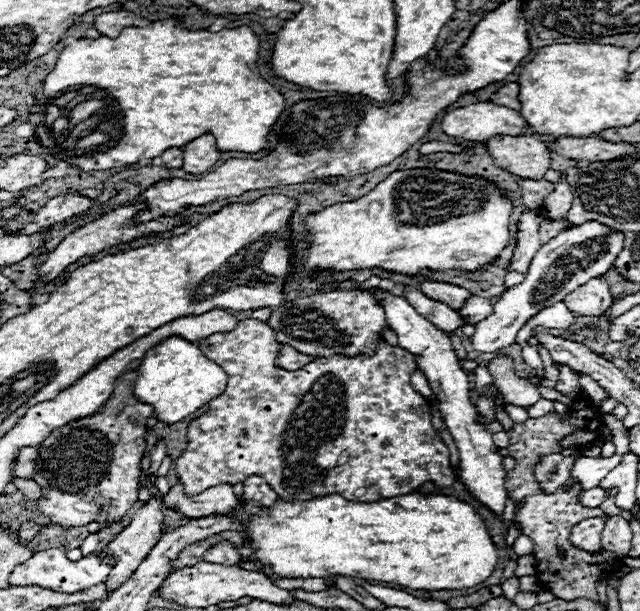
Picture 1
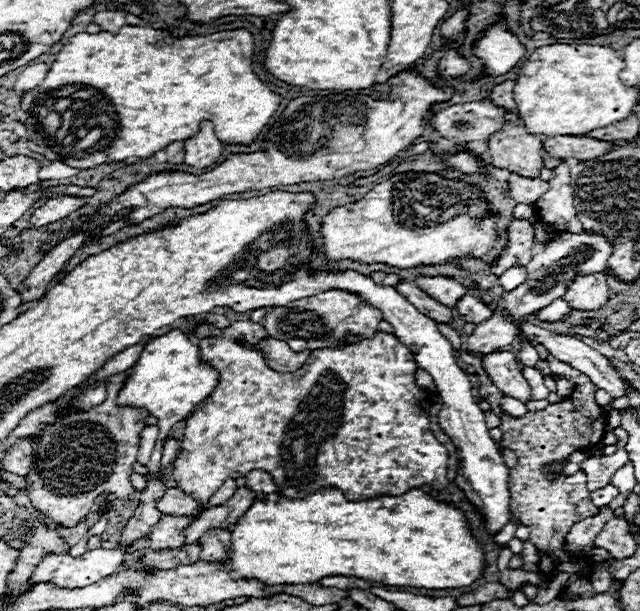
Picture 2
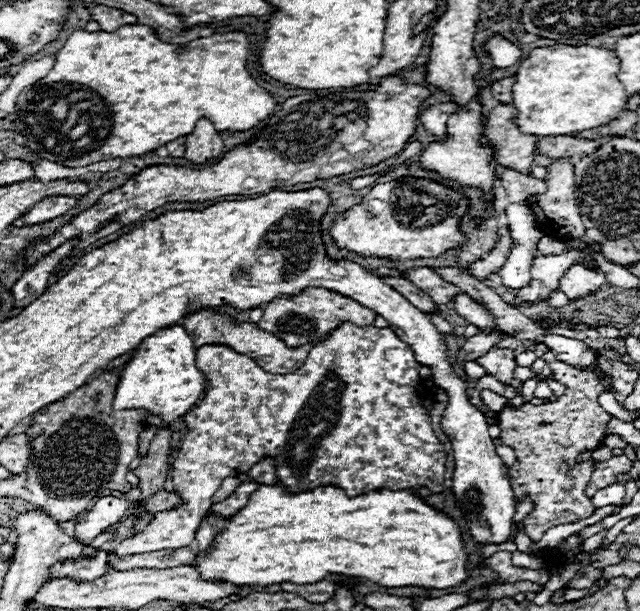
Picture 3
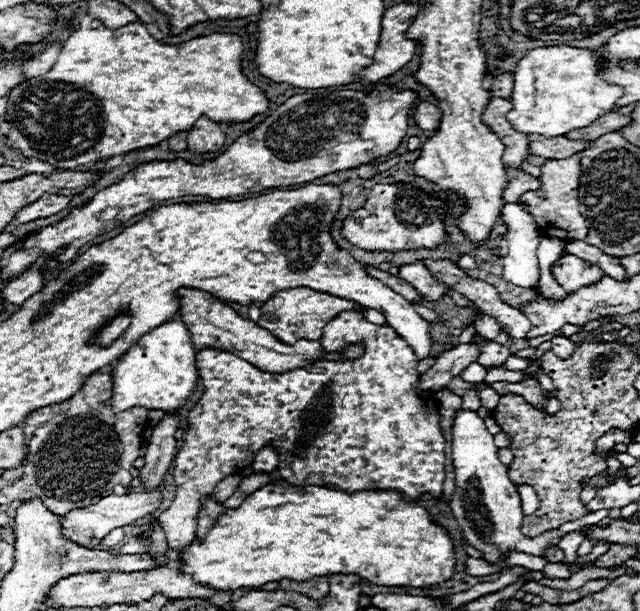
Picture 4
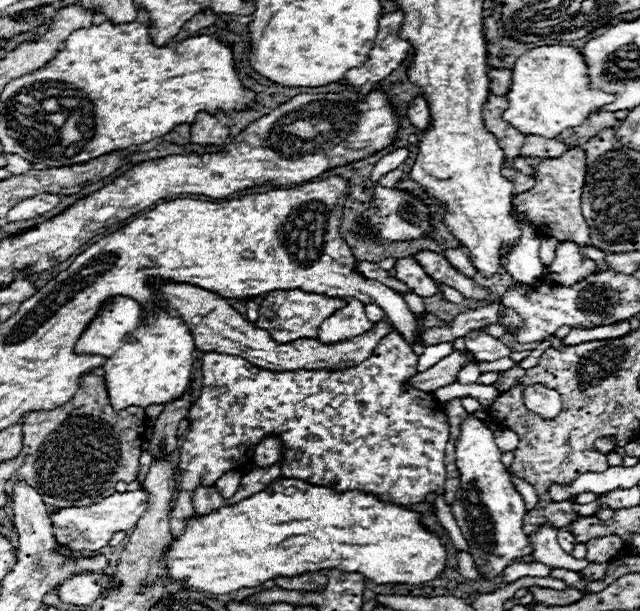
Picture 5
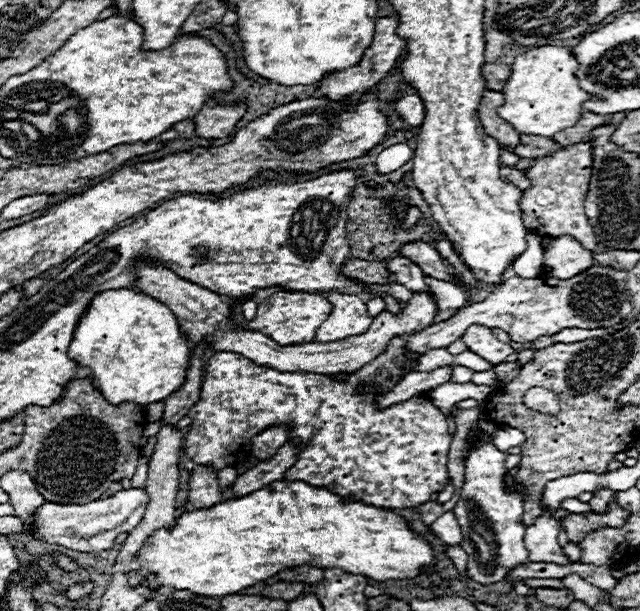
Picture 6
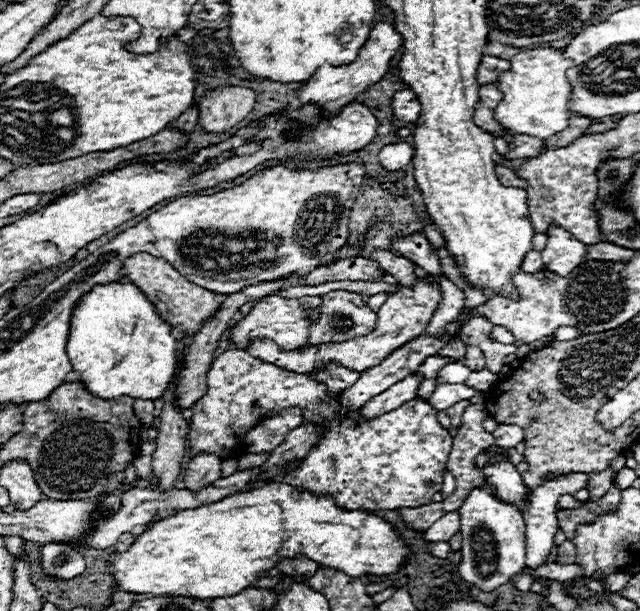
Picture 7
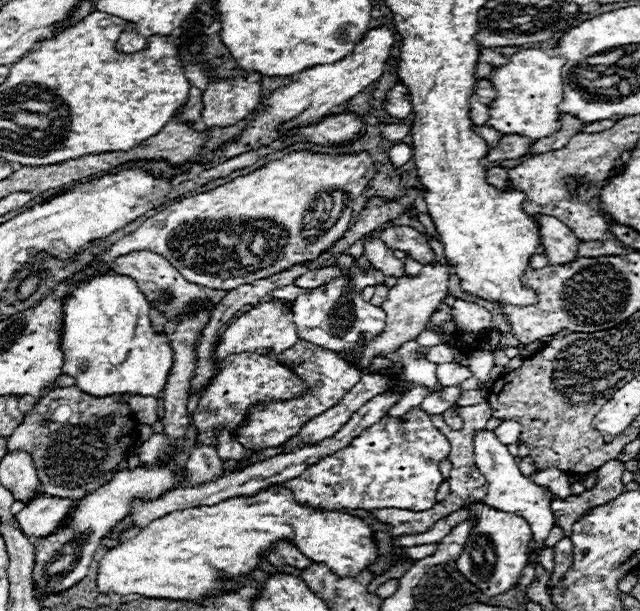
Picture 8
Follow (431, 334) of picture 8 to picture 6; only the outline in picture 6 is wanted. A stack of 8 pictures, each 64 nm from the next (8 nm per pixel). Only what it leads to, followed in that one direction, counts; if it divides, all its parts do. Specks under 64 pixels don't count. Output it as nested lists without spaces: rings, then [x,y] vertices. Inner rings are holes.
[[[426,276],[426,282],[432,290],[432,294],[436,294],[438,298],[438,314],[434,318],[434,322],[442,322],[446,318],[450,318],[454,312],[458,312],[458,308],[462,308],[464,300],[466,300],[466,292],[462,292],[458,286],[444,282],[444,280],[436,280]]]

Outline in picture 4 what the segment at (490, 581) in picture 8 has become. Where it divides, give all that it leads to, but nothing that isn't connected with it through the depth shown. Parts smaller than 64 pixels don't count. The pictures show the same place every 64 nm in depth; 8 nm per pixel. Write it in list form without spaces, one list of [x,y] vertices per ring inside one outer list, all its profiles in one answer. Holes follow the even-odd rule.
[[[458,410],[452,424],[452,458],[454,458],[454,474],[456,474],[456,490],[452,494],[452,514],[456,516],[464,538],[470,546],[482,550],[486,560],[496,560],[502,552],[528,552],[542,556],[546,548],[558,545],[560,538],[572,532],[578,532],[584,526],[592,526],[608,516],[608,510],[596,510],[580,520],[566,522],[560,528],[548,530],[534,538],[522,534],[522,508],[516,486],[508,478],[508,466],[504,466],[498,458],[498,448],[494,446],[494,436],[484,426],[484,418],[480,418],[474,410]]]

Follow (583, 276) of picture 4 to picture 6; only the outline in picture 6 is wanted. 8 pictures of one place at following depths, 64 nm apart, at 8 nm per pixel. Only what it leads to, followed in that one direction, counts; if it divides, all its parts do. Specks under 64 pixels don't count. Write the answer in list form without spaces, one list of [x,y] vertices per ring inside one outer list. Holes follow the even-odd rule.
[[[568,236],[554,238],[554,244],[544,252],[544,272],[558,280],[570,280],[592,266],[592,252],[584,250],[580,242]]]

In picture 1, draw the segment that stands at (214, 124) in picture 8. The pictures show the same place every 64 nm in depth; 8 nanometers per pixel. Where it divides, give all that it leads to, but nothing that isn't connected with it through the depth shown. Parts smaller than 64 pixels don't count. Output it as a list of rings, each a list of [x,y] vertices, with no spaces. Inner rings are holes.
[[[210,134],[188,142],[188,146],[184,146],[182,152],[184,152],[182,168],[188,174],[204,174],[220,158],[220,152],[214,148],[214,138]]]

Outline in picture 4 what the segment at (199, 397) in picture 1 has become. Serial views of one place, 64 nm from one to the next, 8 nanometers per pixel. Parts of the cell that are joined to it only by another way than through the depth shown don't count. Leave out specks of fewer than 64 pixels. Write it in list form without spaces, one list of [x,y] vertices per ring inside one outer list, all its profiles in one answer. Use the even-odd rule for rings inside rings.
[[[172,320],[164,326],[152,330],[152,334],[144,334],[124,358],[118,358],[118,366],[112,370],[114,376],[114,396],[112,406],[116,412],[124,412],[128,408],[140,406],[146,410],[162,410],[166,414],[176,414],[182,410],[198,386],[198,370],[196,370],[196,350],[192,346],[192,338],[184,322]]]

